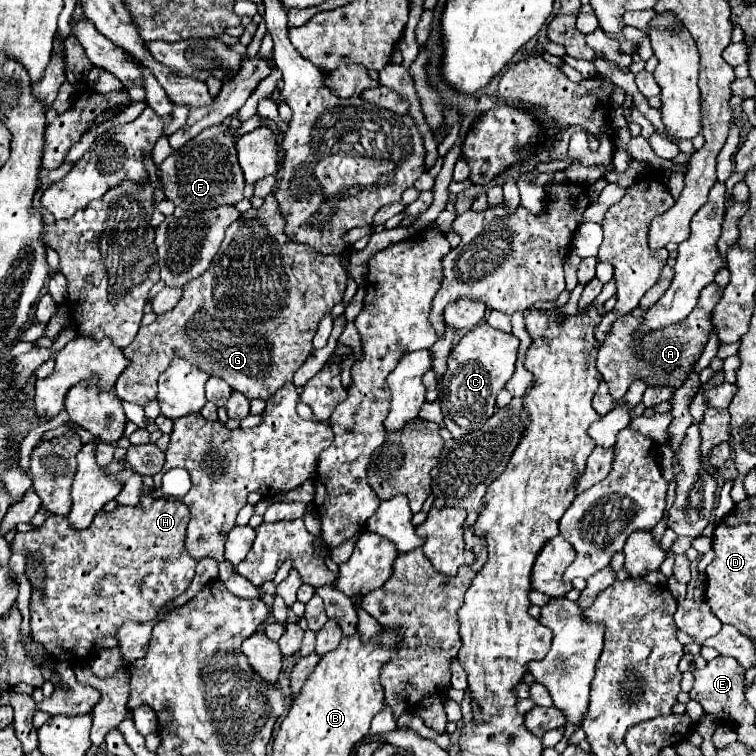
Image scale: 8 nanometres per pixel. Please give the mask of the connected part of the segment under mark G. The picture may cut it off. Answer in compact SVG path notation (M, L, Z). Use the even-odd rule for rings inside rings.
M277 186L265 196L261 208L247 210L227 228L211 266L183 286L179 304L173 310L157 316L153 324L141 326L135 340L123 348L129 366L115 382L115 394L121 400L139 406L147 406L151 400L155 400L157 378L165 372L173 358L183 358L209 376L225 380L233 390L243 392L249 400L269 400L283 384L293 380L293 374L313 350L311 340L317 332L319 320L343 298L347 270L339 262L339 256L323 256L313 252L313 248L295 244L287 238L287 220L279 210L275 190Z

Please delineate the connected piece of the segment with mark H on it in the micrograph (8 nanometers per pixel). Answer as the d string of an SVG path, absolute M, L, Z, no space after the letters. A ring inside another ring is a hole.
M143 496L141 502L139 502L135 508L131 508L131 506L117 506L113 512L101 510L101 512L95 516L95 520L91 522L91 526L85 528L83 532L71 532L71 528L69 528L69 524L67 524L67 518L65 518L65 516L49 516L39 528L33 528L33 530L27 530L27 532L19 532L19 530L17 530L17 534L15 534L15 538L13 538L13 544L11 544L11 552L13 552L13 554L27 556L27 558L41 558L41 562L43 562L43 566L45 566L43 586L31 590L31 606L29 606L29 610L31 610L31 634L33 634L33 638L45 646L45 650L53 656L53 660L79 666L81 662L85 662L87 658L91 658L97 650L105 650L105 648L117 646L115 636L117 636L117 630L119 630L125 622L129 622L129 620L133 620L133 622L149 622L149 620L153 620L153 618L157 616L157 610L159 610L165 602L169 602L169 600L181 596L181 594L187 590L187 586L191 584L193 576L195 576L195 566L197 566L197 562L195 562L191 556L187 556L187 550L185 550L187 522L189 522L189 510L187 510L187 506L185 506L181 500L163 500L163 498L157 498L157 500L155 500L155 498L151 498L151 496Z

